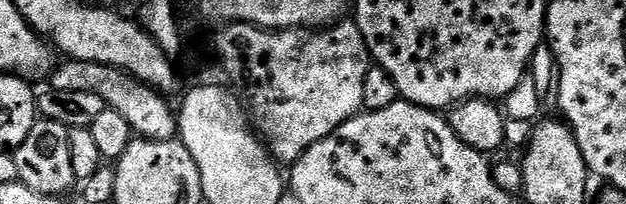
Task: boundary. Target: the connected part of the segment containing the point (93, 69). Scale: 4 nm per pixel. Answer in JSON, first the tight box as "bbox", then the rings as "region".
{"bbox":[50,60,178,140],"region":[[[68,60],[64,65],[57,67],[50,77],[51,90],[78,90],[82,94],[98,94],[105,106],[118,110],[126,122],[130,122],[133,133],[146,140],[171,140],[178,132],[178,116],[167,104],[165,97],[144,84],[135,80],[120,68],[111,68],[109,64],[98,62],[82,62]]]}

